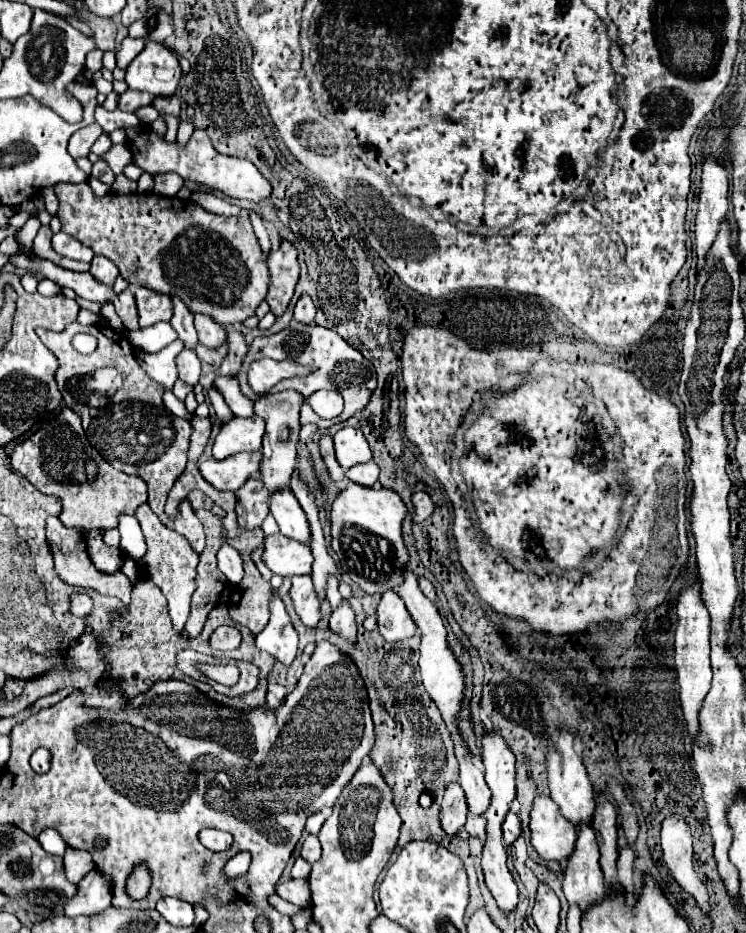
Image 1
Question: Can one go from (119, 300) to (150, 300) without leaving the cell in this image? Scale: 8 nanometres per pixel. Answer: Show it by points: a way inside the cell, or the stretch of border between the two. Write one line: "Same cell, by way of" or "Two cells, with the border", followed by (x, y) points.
Two cells, with the border (133, 289), (135, 300), (137, 303), (139, 326), (141, 328)

